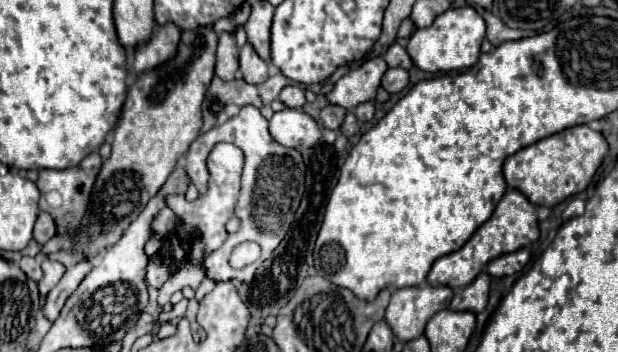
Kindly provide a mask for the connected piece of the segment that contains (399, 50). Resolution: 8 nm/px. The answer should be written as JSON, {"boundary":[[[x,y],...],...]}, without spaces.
{"boundary":[[[394,42],[394,44],[392,44],[388,50],[386,50],[384,60],[386,60],[386,64],[388,64],[390,68],[400,66],[400,68],[408,70],[408,68],[412,66],[412,60],[410,60],[410,56],[408,56],[406,48],[404,48],[404,46],[400,46],[398,42]]]}

